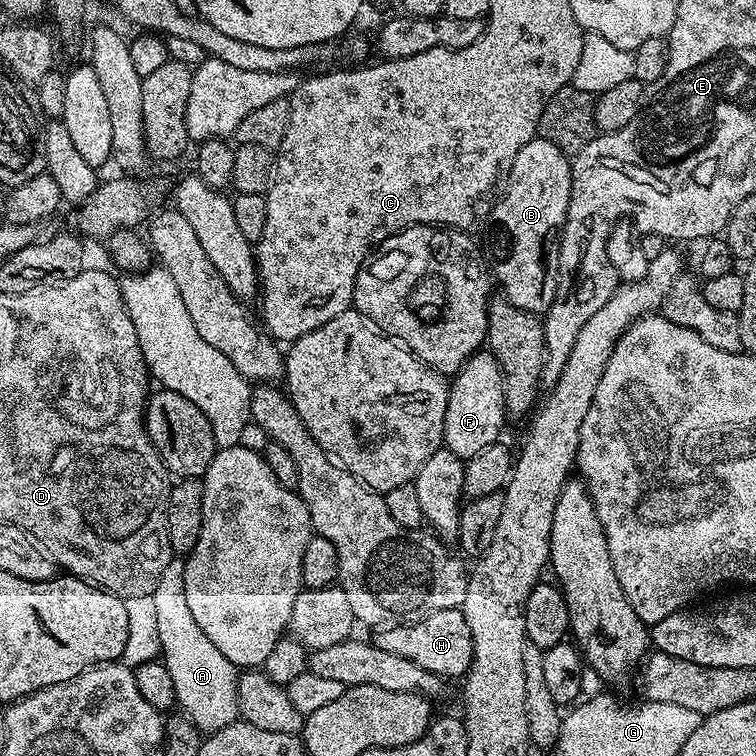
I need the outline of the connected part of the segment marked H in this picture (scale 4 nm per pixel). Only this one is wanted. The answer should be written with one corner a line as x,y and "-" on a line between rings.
463,608
434,610
434,614
422,618
416,624
394,624
381,627
375,633
374,642
382,650
387,650
389,654
398,654
398,658
418,662
422,670
435,672
441,678
463,677
472,667
472,639
470,626
466,626

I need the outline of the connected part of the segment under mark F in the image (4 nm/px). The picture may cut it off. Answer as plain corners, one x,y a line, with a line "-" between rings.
475,352
455,376
451,377
446,402
446,422
444,423
443,447
448,448
461,460
467,461
478,450
497,443
500,431
506,425
504,395
502,394
502,370
491,352

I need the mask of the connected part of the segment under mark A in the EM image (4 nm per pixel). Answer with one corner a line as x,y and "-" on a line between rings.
174,558
162,570
156,583
156,589
150,597
152,616
156,619
156,640
160,643
159,655
166,670
170,670
170,679
174,682
176,703
186,713
189,720
200,729
201,733
211,734
222,730
237,719
236,665
206,638
205,632
194,622
190,606
186,603
186,578
184,560

